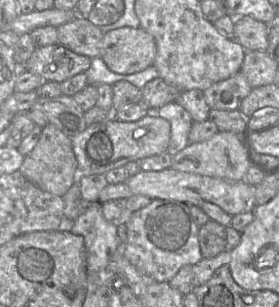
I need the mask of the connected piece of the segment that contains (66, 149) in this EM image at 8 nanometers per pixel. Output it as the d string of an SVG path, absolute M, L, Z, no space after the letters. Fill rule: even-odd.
M48 123L42 128L40 139L34 149L24 157L19 171L28 181L43 191L63 197L78 181L78 163L71 138L55 125Z

